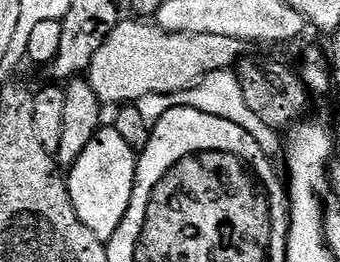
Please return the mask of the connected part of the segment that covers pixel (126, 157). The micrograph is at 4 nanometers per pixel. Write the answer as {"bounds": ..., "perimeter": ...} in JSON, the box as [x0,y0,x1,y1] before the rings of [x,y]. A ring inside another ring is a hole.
{"bounds":[68,126,138,241],"perimeter":[[[103,126],[88,141],[88,149],[80,153],[74,166],[68,171],[68,186],[72,205],[84,225],[96,233],[103,241],[110,240],[120,229],[120,221],[124,221],[124,213],[132,201],[132,189],[138,160],[136,153],[128,149],[128,144],[122,140],[120,133],[114,131],[113,126]]]}

